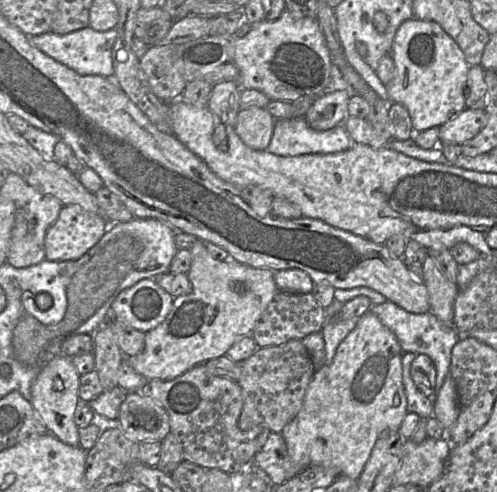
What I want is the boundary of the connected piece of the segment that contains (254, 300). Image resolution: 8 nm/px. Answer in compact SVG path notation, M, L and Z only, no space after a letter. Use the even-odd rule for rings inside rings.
M196 239L190 248L192 261L186 273L191 283L191 292L174 298L172 309L164 321L145 333L144 350L127 357L131 367L148 380L171 380L193 367L226 355L230 347L241 337L250 335L268 304L279 291L274 280L274 271L254 268L228 257L224 261L214 259L207 251L206 243Z

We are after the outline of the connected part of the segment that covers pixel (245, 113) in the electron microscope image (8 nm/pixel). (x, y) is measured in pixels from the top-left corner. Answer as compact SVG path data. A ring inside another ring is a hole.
M250 107L239 111L235 131L248 147L264 151L271 142L275 121L266 108Z

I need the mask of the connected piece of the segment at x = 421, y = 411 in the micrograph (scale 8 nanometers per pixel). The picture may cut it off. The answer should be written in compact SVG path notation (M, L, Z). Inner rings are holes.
M405 352L402 355L402 380L407 398L407 412L416 413L420 418L433 416L434 404L416 387L410 373L411 363L418 354Z

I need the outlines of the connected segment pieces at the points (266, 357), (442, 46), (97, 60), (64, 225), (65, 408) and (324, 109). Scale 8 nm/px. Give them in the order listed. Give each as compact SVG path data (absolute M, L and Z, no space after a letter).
M290 340L279 346L258 348L255 353L238 363L243 408L238 426L243 431L266 427L280 433L298 414L303 405L306 389L316 371L315 365L301 340Z
M415 17L404 21L396 32L392 57L394 77L386 85L389 103L399 103L407 108L414 133L440 127L466 108L470 65L458 44L438 23Z
M87 26L64 35L45 33L29 37L29 40L41 52L80 75L113 76L112 50L117 36L116 27L101 32Z
M63 205L45 235L45 258L50 261L80 259L114 223L76 205Z
M60 355L44 366L32 383L30 402L49 433L65 444L79 446L79 427L74 421L74 413L79 406L78 392L81 375L71 358Z
M347 86L338 87L338 90L319 96L307 111L305 119L312 129L325 131L345 124L353 92Z

